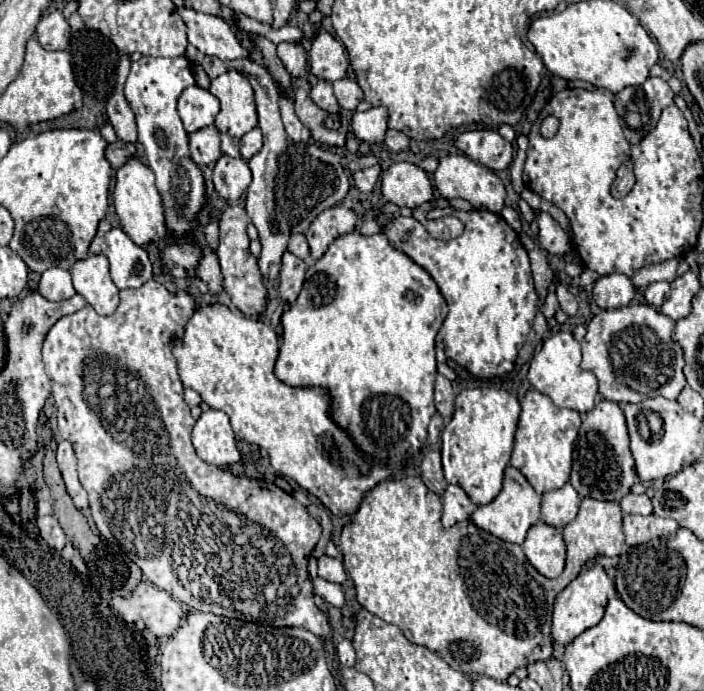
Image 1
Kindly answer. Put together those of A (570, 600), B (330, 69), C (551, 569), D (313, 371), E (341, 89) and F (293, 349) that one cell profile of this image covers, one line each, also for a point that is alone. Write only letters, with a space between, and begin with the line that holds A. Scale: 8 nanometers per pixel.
A
B
C
D F
E

